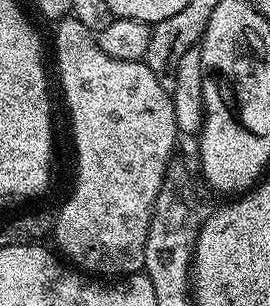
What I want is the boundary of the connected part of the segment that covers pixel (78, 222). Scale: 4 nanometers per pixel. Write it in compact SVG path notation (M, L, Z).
M65 18L55 28L56 68L60 71L60 88L64 91L64 104L72 123L72 144L76 147L76 185L56 216L55 247L65 261L85 273L100 278L127 278L143 269L152 207L168 169L174 163L172 151L176 148L178 133L172 93L158 82L144 60L110 58L110 54L100 48L94 33L82 22Z

